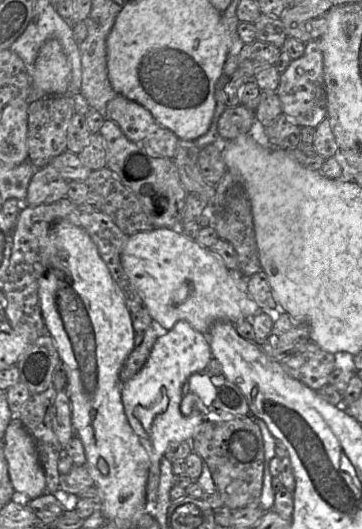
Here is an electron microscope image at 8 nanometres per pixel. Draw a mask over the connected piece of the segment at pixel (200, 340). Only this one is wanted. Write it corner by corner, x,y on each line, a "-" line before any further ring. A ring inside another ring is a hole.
178,321
167,333
159,336
142,369
124,385
121,397
130,426
147,454
150,467
146,484
146,502
154,504
160,482
160,461
173,442
192,441
197,427
207,419
200,411
190,415
181,413
180,405
188,391
188,379
195,373
205,372
212,358
208,336
195,330
187,321

